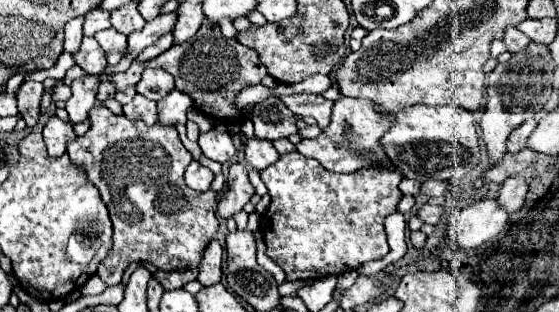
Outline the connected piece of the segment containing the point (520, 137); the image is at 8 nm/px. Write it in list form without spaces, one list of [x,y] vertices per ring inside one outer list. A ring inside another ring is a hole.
[[[527,119],[525,123],[521,123],[519,129],[515,129],[515,133],[511,133],[511,137],[507,139],[507,151],[517,153],[517,151],[525,149],[525,141],[527,141],[529,133],[535,129],[535,125],[537,125],[535,119]]]

